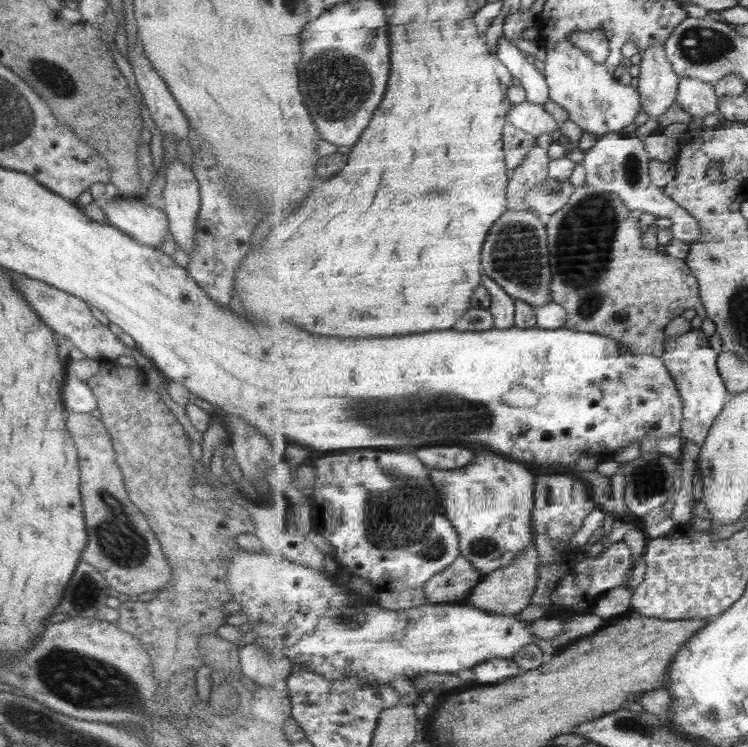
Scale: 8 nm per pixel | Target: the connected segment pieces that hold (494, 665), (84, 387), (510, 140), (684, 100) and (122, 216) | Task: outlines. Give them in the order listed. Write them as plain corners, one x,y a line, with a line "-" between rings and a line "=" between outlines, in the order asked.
495,658
484,661
471,669
476,685
487,686
503,683
522,674
520,665
513,659
=
67,374
61,386
63,406
68,413
91,413
96,408
96,398
89,385
72,374
=
508,122
504,128
504,142
506,164
513,172
524,164
529,151
537,145
537,137
=
681,78
676,102
690,116
705,118
716,114
719,119
724,118
719,110
716,85
707,84
699,78
=
125,196
99,199
106,222
132,240
159,249
168,231
168,220
159,205
145,206
140,199

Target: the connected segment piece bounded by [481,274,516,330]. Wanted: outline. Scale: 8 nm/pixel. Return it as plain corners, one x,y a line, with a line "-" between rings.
483,275
481,284
487,287
492,296
492,306
489,311
493,314
497,329
515,327
516,299
509,296
502,286
499,286
491,276

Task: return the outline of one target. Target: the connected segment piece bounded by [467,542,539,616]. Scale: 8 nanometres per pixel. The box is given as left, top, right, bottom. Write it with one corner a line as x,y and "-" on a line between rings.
535,542
529,544
527,550
523,550
509,566
503,566
495,570
493,574
485,575
479,584
473,588
467,598
473,607
497,615
517,615
531,605
531,598
539,586
539,552

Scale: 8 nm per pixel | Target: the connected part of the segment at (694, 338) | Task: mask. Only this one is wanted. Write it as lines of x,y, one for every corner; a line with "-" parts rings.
700,327
696,330
690,328
685,334
667,338
662,358
668,365
673,380
677,382
685,404
684,426
681,427
680,436
702,448
713,422
732,397
718,367
718,353
710,346
709,336

